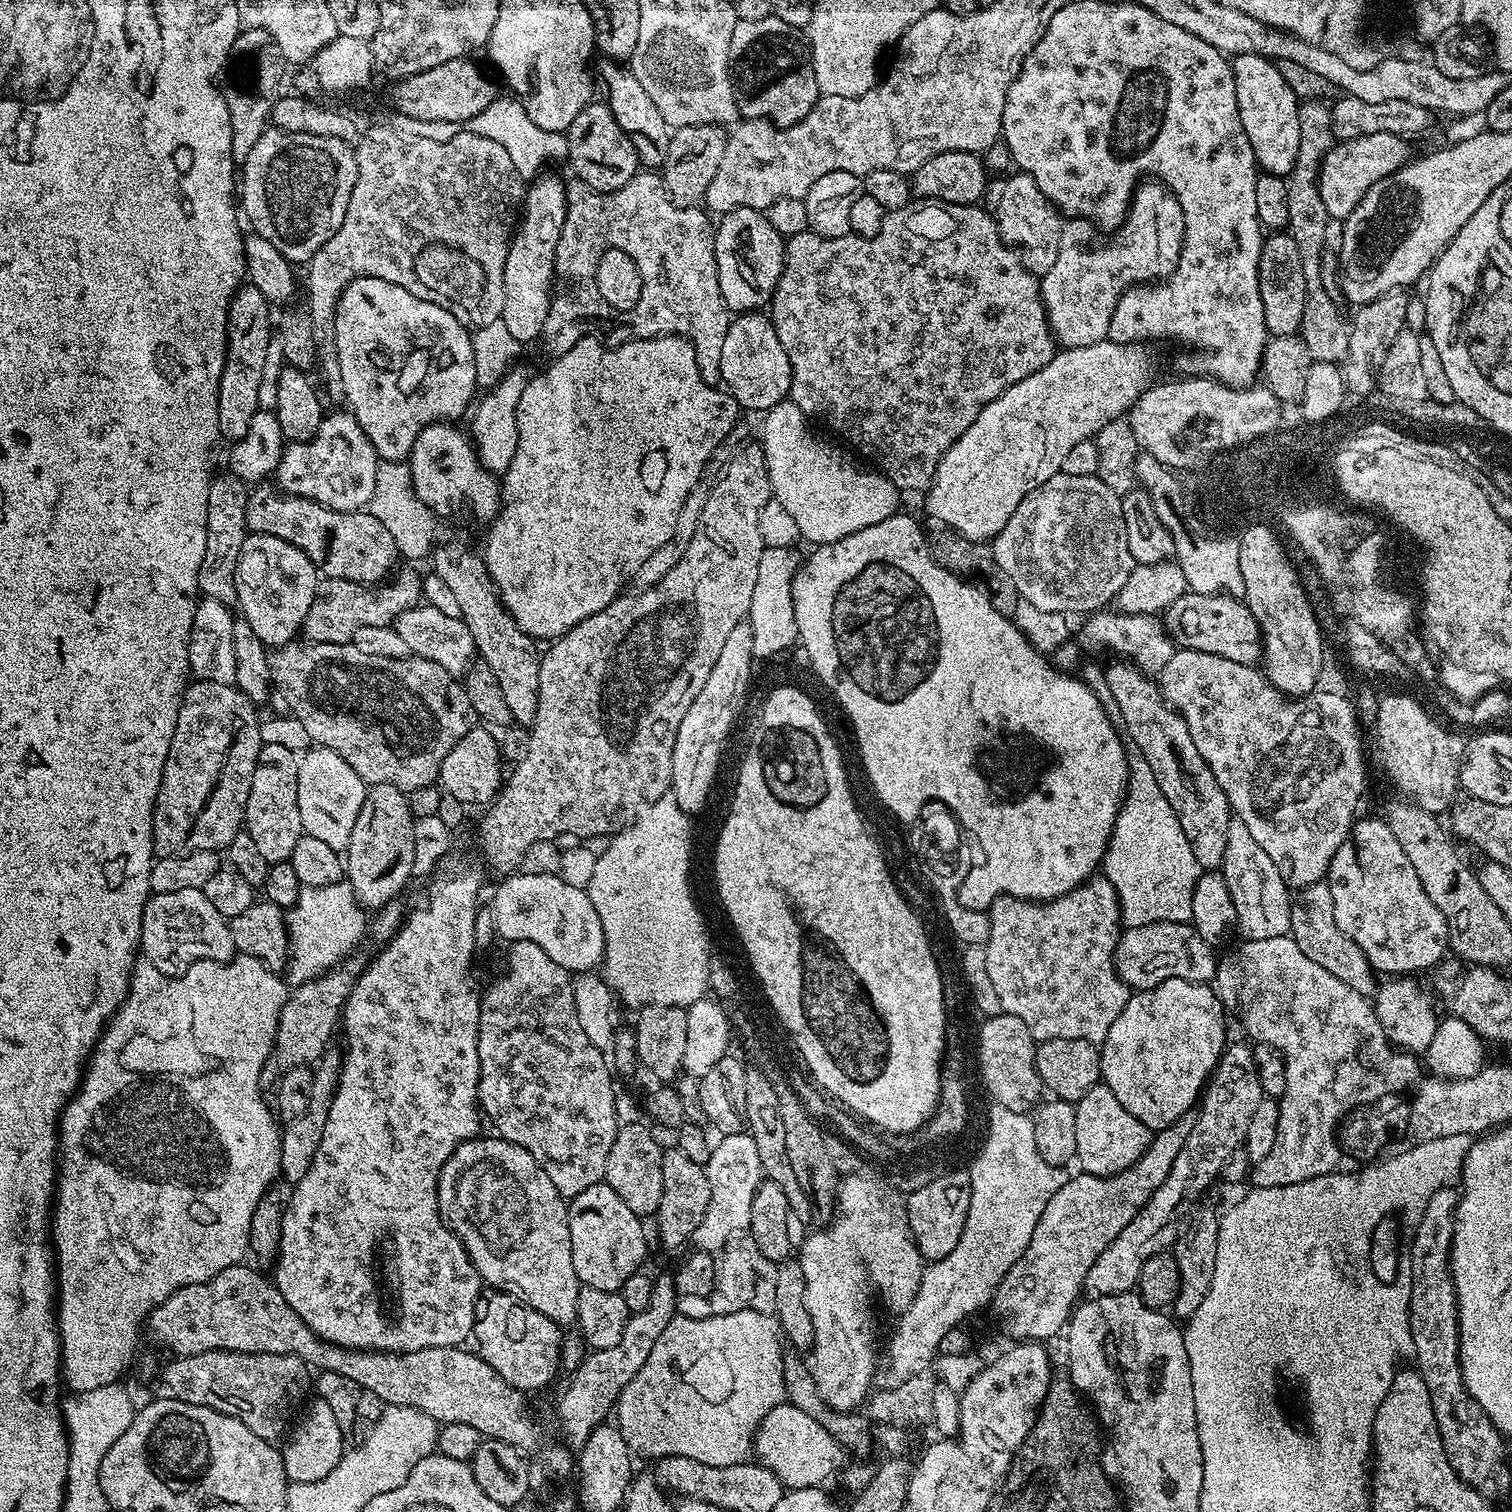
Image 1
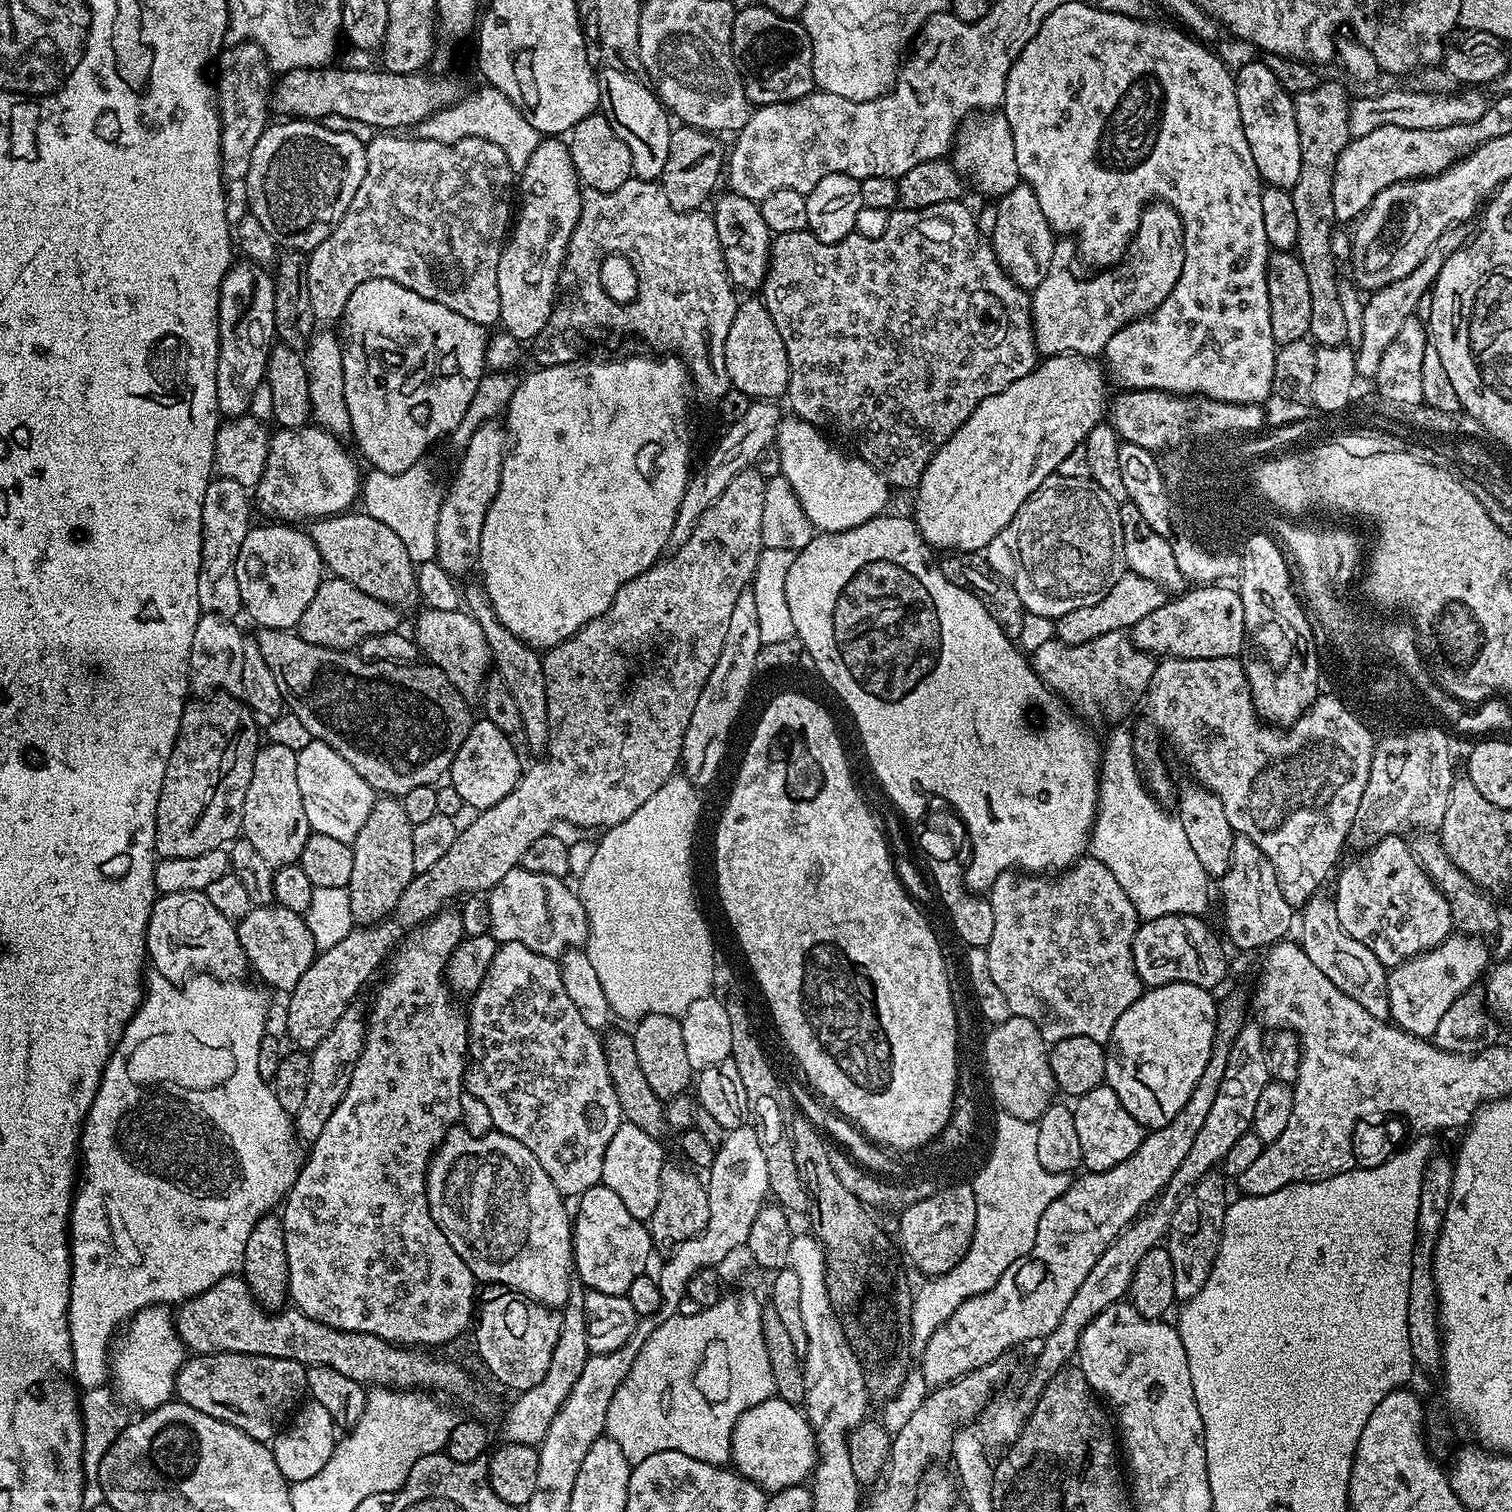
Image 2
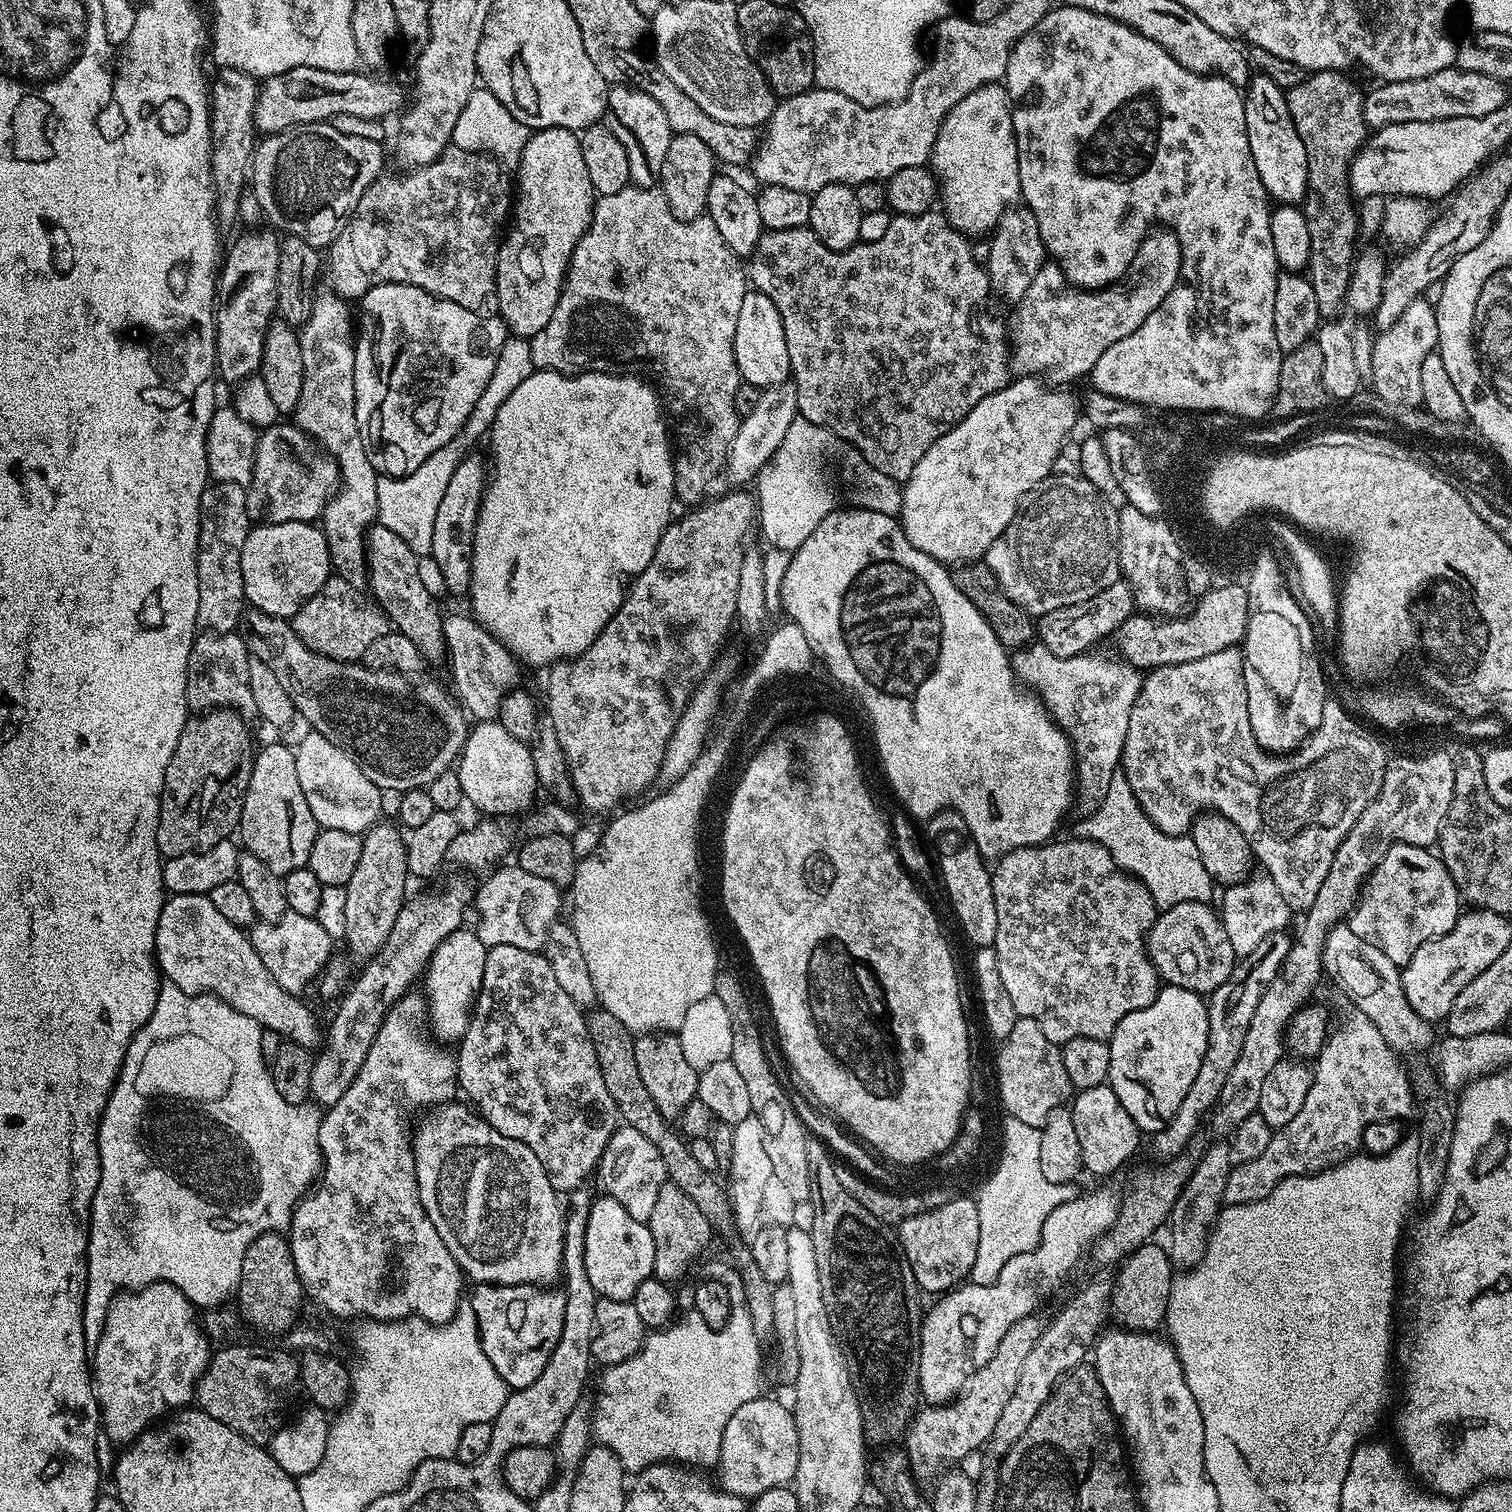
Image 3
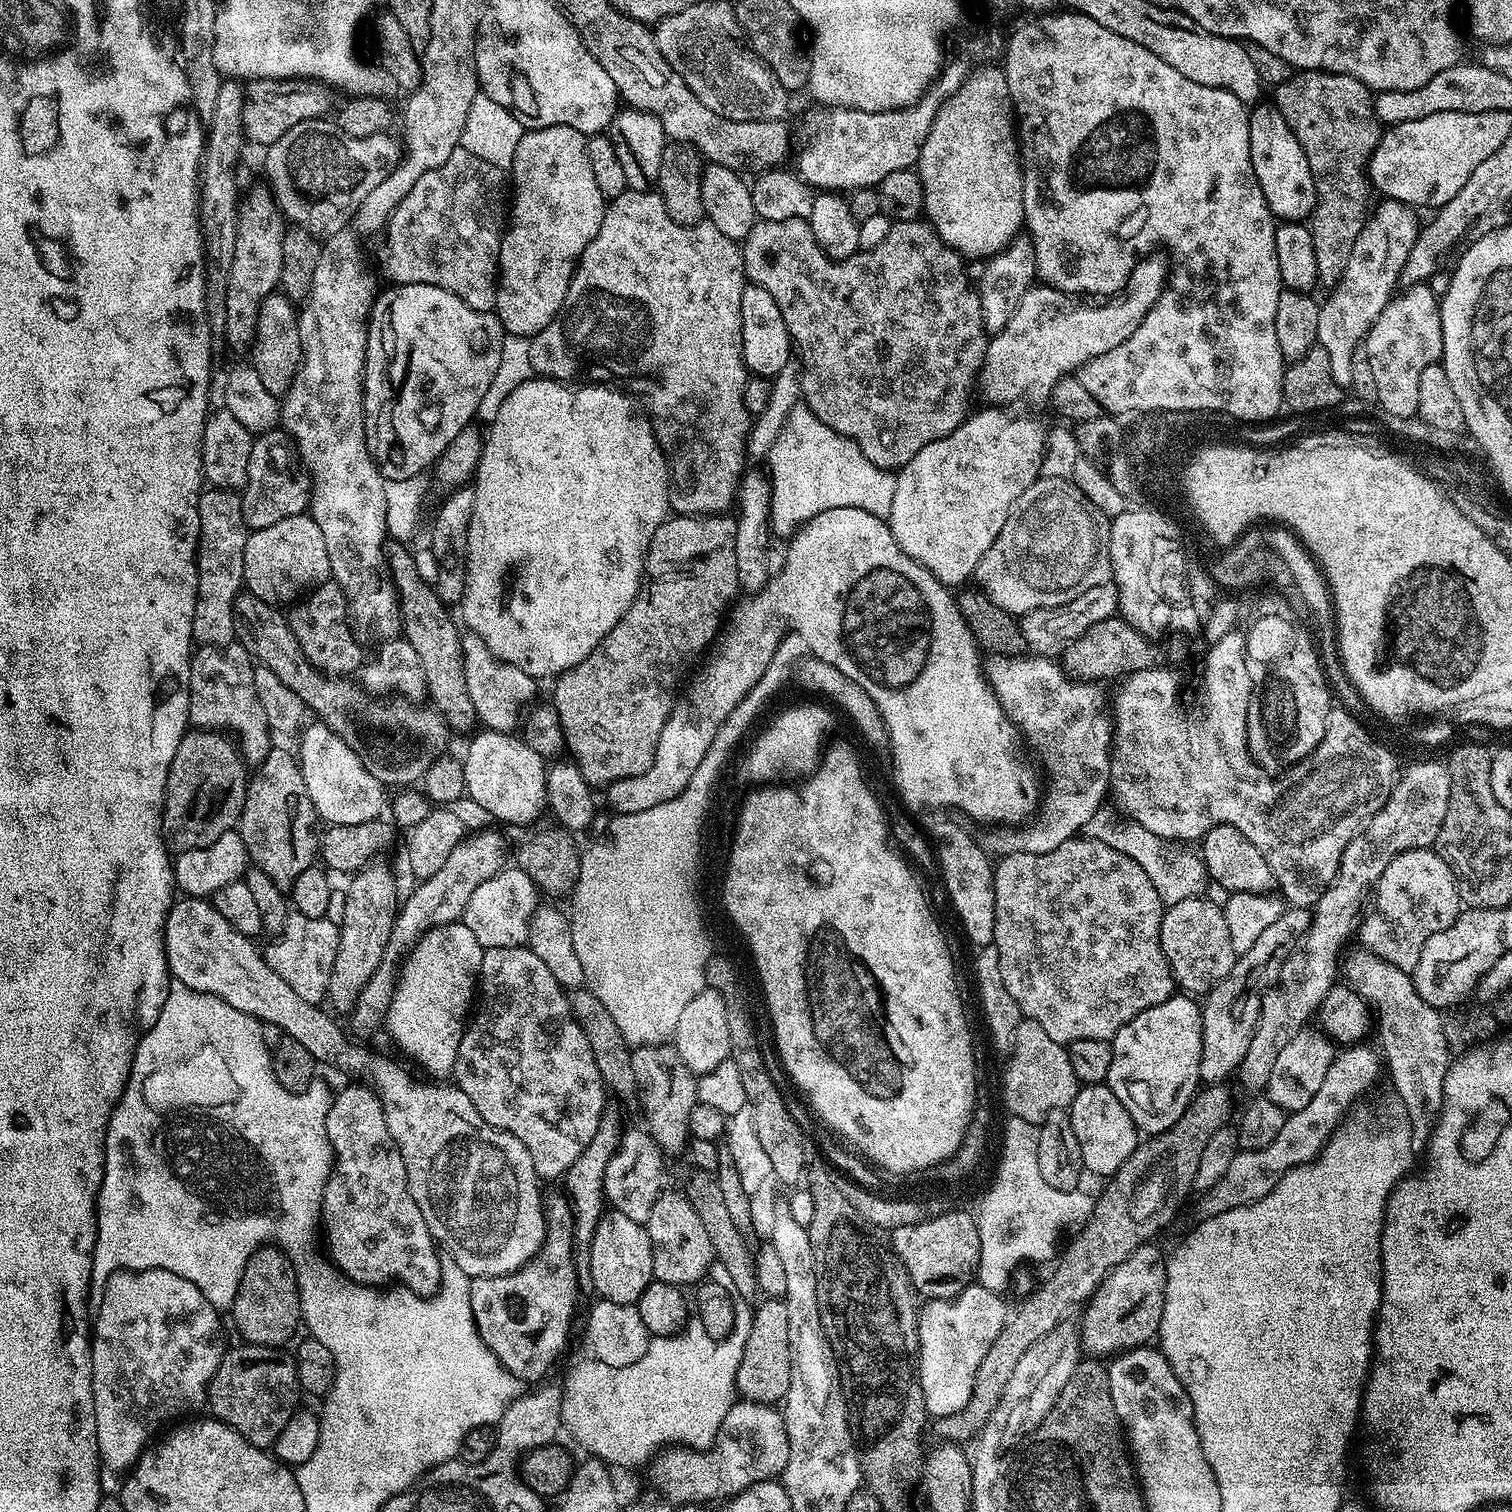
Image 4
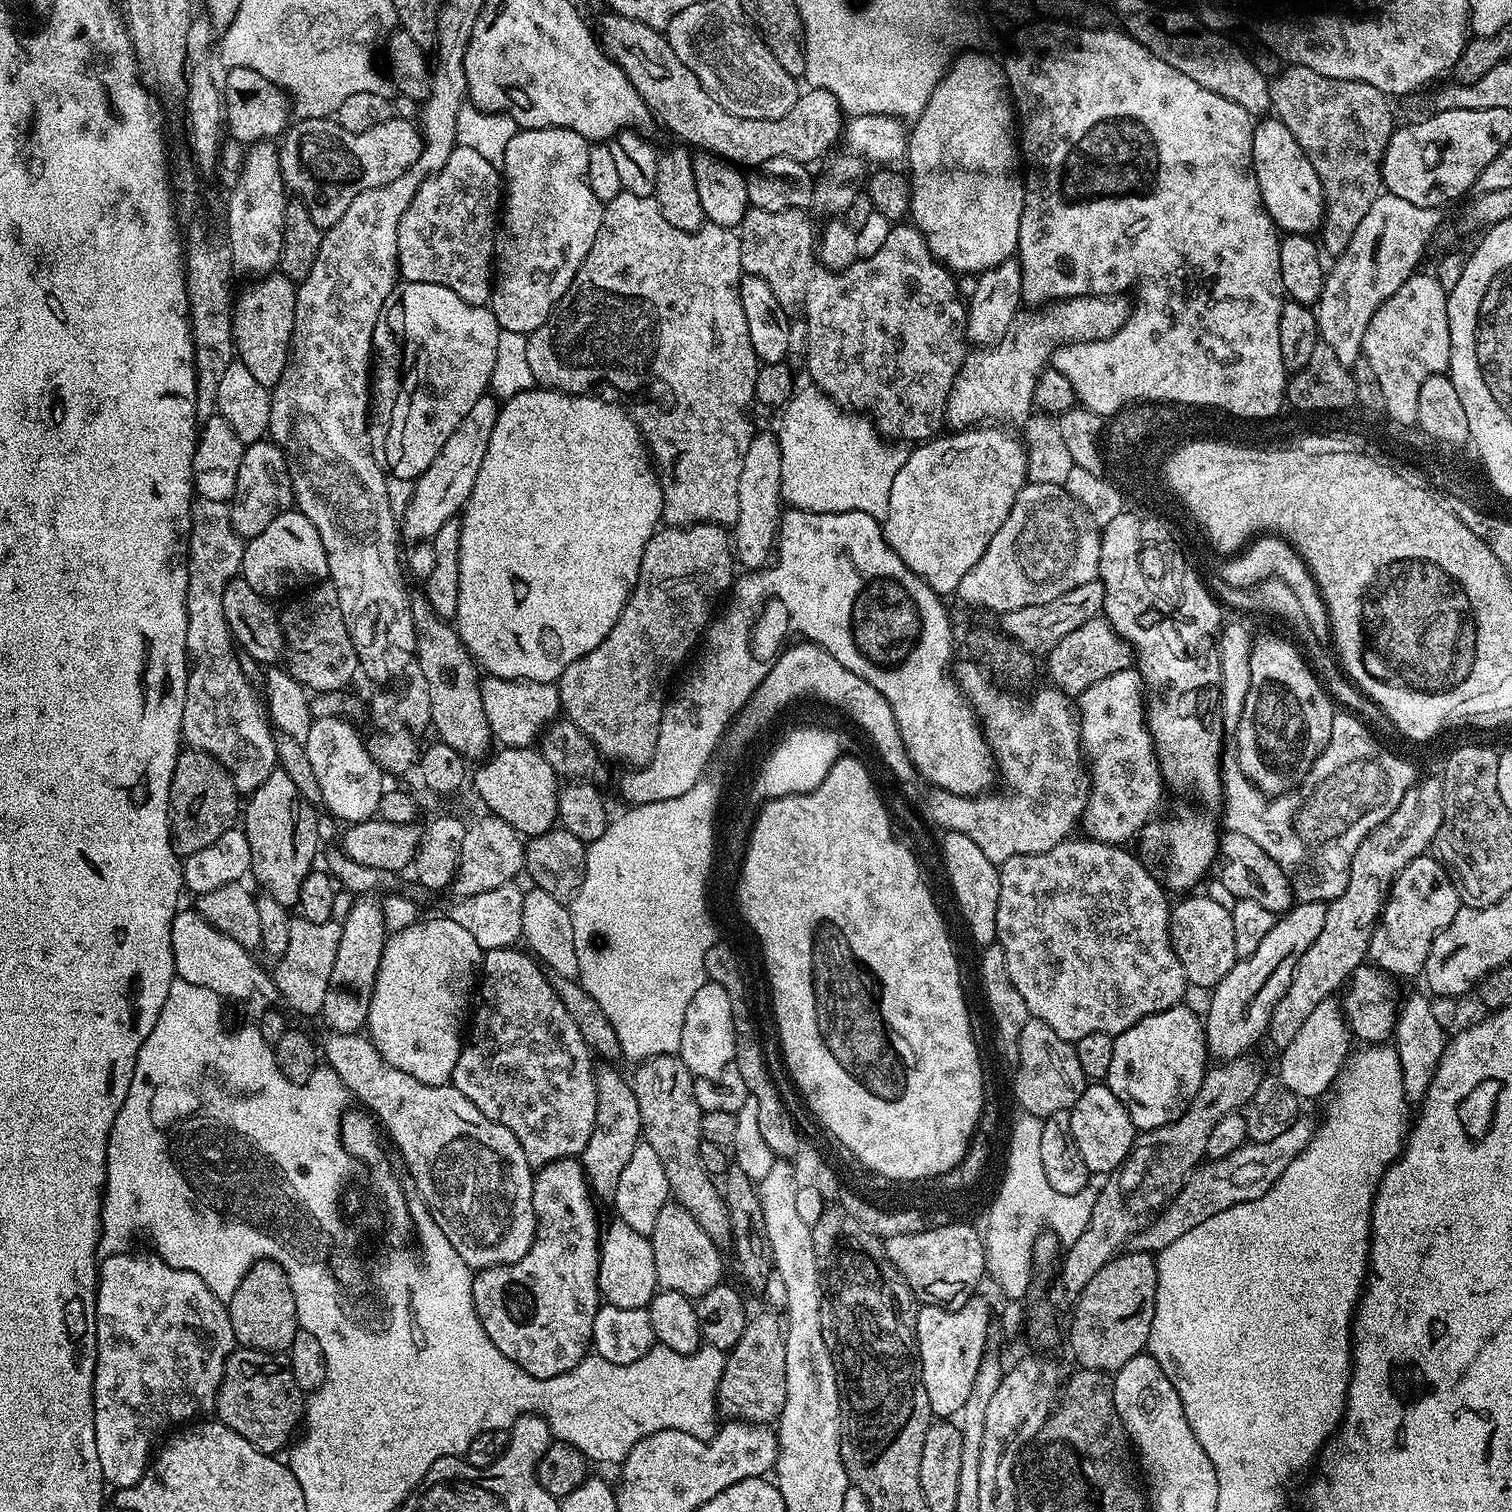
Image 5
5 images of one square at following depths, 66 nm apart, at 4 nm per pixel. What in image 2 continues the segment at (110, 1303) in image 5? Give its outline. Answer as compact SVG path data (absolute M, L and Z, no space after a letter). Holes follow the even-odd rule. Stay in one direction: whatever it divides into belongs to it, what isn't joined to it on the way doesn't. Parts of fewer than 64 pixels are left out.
M151 1304L127 1321L126 1327L111 1345L110 1388L125 1405L133 1404L139 1410L157 1408L173 1399L176 1375L185 1359L186 1349L182 1338L176 1333L173 1309L162 1304Z

